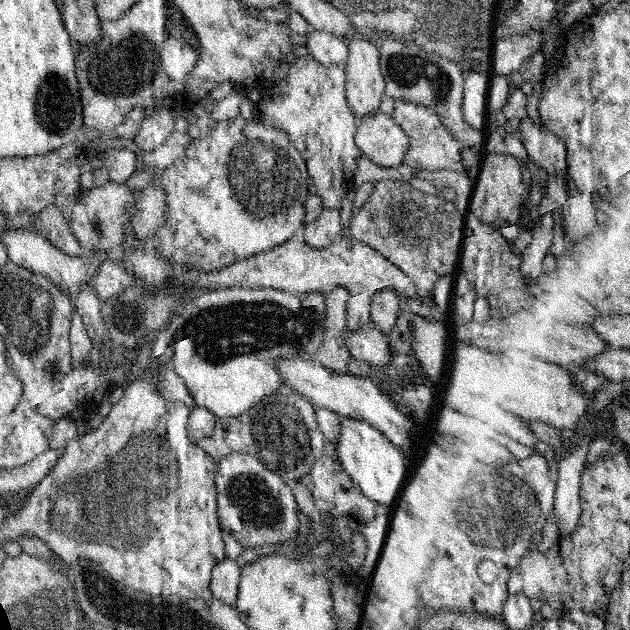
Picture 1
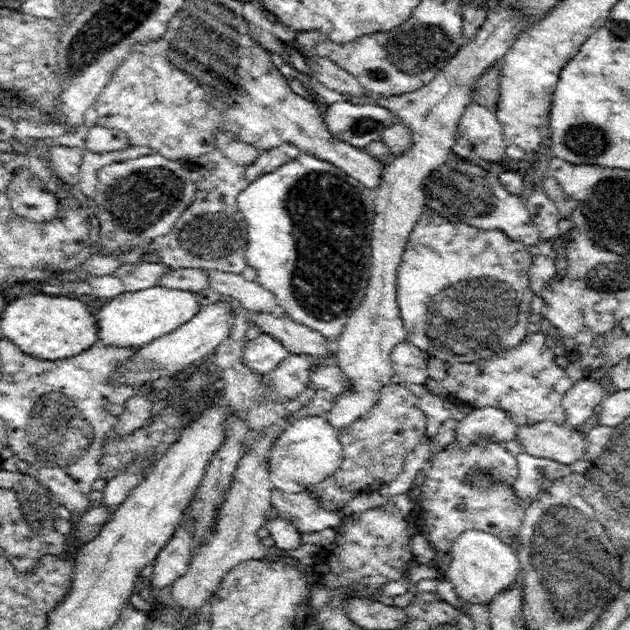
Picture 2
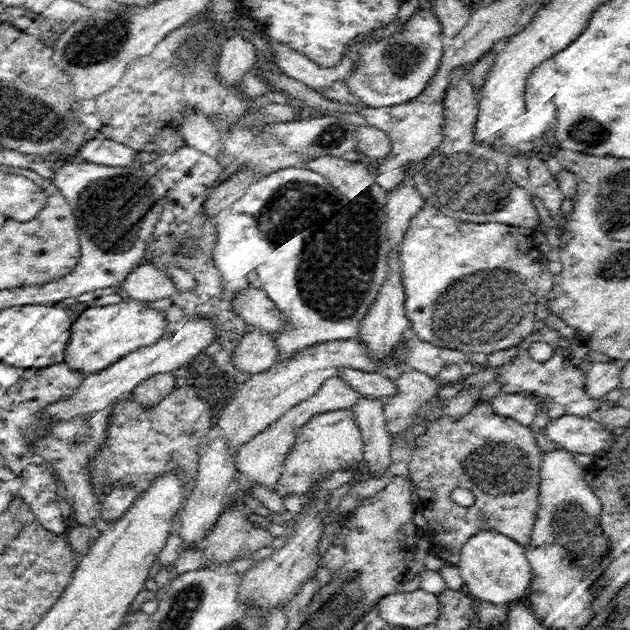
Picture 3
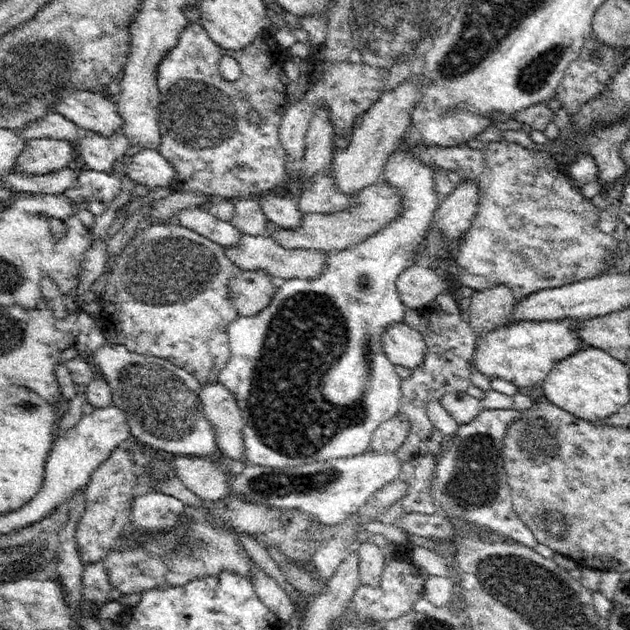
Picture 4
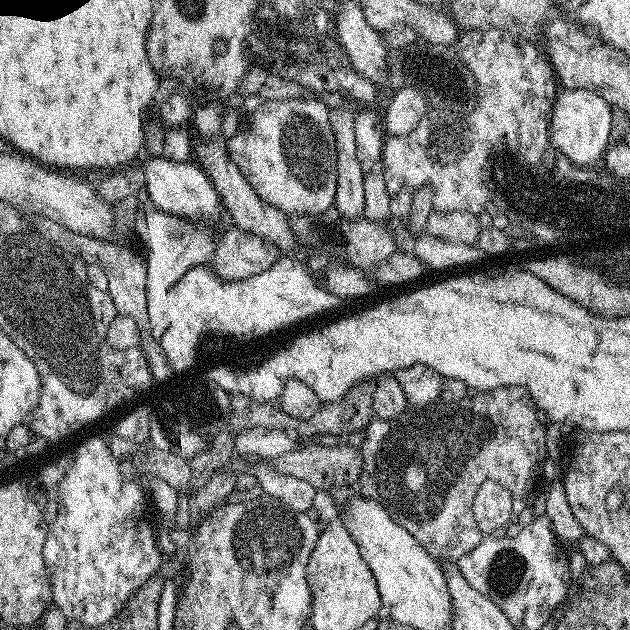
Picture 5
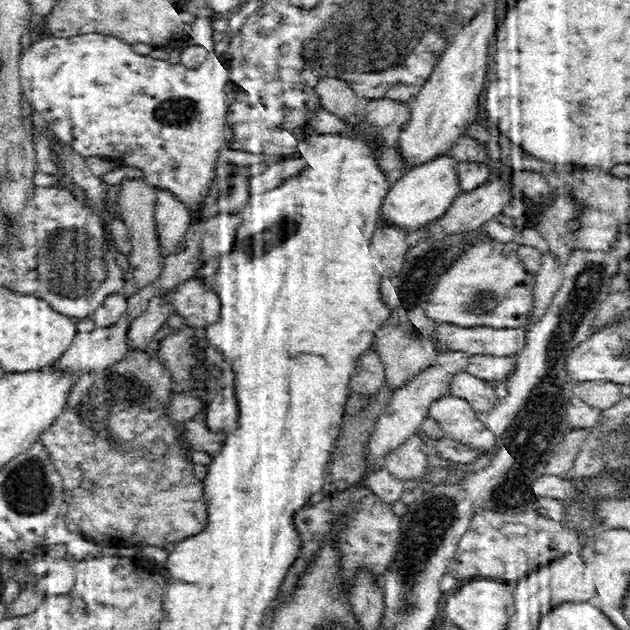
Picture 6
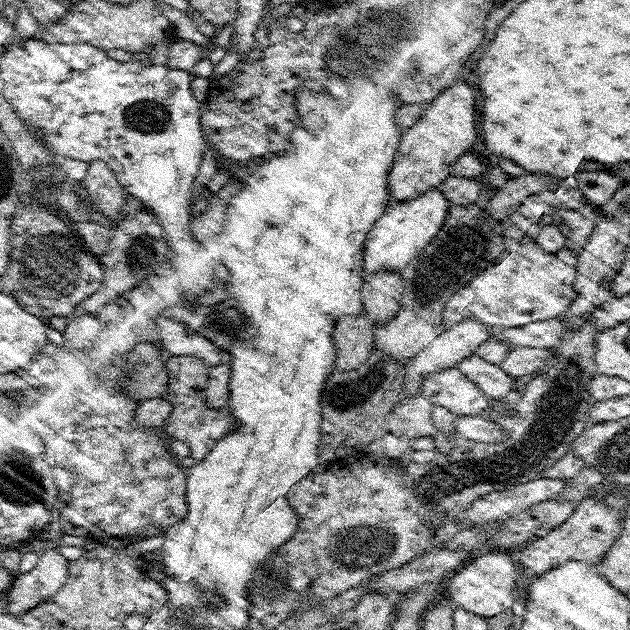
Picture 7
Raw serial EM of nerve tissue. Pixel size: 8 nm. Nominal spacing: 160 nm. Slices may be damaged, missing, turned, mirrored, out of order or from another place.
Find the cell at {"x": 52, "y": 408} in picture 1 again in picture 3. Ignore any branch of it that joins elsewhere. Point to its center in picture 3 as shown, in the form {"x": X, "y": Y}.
{"x": 394, "y": 68}

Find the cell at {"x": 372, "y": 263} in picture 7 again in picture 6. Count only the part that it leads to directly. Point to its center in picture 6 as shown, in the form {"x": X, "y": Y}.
{"x": 425, "y": 195}

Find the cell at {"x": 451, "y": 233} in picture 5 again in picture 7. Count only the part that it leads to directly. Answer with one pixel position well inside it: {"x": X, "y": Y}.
{"x": 412, "y": 416}

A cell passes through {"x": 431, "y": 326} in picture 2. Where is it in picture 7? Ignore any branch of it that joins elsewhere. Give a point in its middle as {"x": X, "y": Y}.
{"x": 522, "y": 285}

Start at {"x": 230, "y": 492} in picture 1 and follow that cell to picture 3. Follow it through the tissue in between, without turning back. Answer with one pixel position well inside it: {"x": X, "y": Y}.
{"x": 116, "y": 208}

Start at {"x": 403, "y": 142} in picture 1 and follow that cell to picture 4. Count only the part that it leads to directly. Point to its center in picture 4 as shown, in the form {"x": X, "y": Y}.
{"x": 149, "y": 168}

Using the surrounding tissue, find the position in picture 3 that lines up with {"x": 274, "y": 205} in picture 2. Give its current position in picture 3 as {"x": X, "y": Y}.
{"x": 261, "y": 214}

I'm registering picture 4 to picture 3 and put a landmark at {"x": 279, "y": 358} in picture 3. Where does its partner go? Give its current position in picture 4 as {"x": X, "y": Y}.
{"x": 377, "y": 279}

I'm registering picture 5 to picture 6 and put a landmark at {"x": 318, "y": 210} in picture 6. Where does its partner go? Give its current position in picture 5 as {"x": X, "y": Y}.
{"x": 207, "y": 337}

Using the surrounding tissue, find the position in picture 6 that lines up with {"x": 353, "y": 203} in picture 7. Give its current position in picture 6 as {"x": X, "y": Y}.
{"x": 348, "y": 188}

